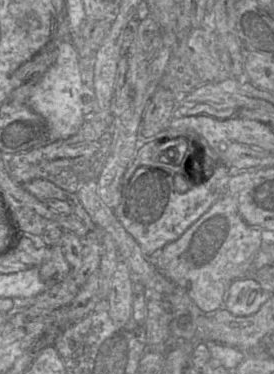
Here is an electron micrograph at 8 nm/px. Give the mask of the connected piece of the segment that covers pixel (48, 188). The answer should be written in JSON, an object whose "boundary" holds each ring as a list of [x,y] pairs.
{"boundary":[[[43,179],[32,180],[23,184],[22,187],[42,202],[57,199],[68,203],[72,208],[73,215],[84,223],[88,231],[97,228],[89,214],[83,208],[76,193],[63,190],[52,182]]]}

